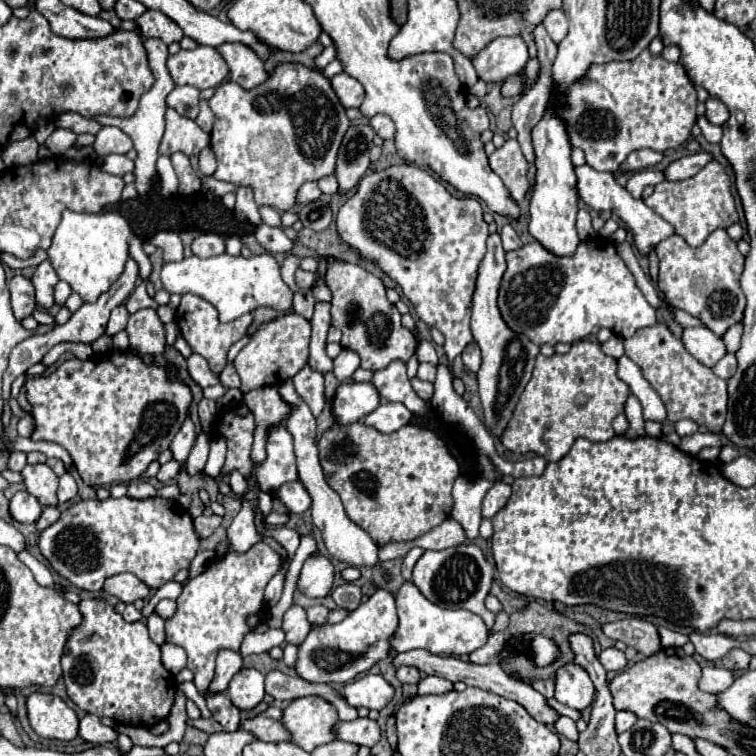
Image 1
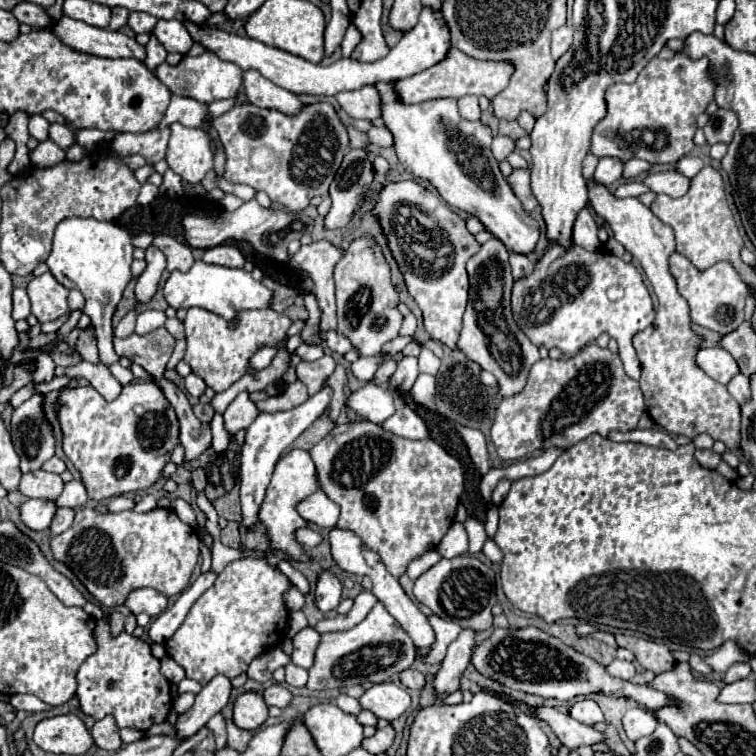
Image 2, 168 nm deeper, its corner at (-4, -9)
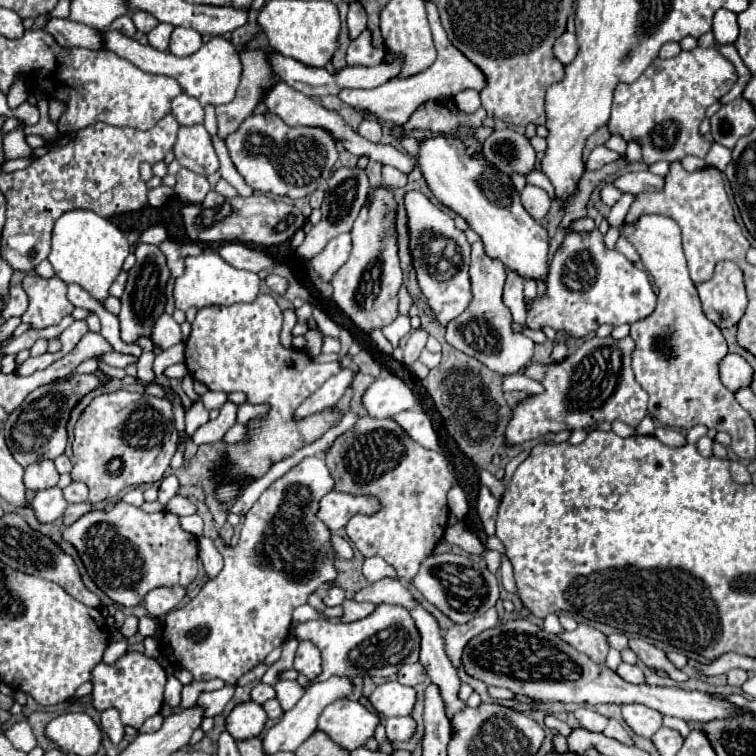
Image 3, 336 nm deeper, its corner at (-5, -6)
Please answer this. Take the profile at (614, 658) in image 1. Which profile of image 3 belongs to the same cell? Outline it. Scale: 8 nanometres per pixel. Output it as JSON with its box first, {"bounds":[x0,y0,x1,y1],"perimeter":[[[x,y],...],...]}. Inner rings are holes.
{"bounds":[616,662,644,684],"perimeter":[[[622,662],[616,672],[618,672],[626,682],[632,682],[632,684],[642,684],[642,682],[644,682],[644,674],[642,674],[642,670],[640,670],[638,666],[632,666],[632,664]]]}

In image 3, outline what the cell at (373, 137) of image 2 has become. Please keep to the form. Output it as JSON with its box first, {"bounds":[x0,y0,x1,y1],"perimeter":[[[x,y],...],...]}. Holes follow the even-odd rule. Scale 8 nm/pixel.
{"bounds":[358,120,382,144],"perimeter":[[[364,120],[364,122],[360,124],[360,128],[358,128],[358,134],[364,136],[366,140],[378,144],[380,138],[382,138],[382,126],[380,126],[380,122],[376,122],[376,120]]]}

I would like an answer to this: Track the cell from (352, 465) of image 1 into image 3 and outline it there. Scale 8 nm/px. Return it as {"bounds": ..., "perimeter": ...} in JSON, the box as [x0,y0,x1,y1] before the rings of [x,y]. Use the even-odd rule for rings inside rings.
{"bounds":[324,416,456,582],"perimeter":[[[362,416],[354,428],[336,438],[324,460],[336,482],[336,492],[374,496],[380,502],[376,514],[356,514],[346,524],[352,544],[364,558],[384,558],[402,582],[410,582],[448,526],[446,494],[456,484],[456,476],[446,456],[416,444],[392,418],[376,420]]]}

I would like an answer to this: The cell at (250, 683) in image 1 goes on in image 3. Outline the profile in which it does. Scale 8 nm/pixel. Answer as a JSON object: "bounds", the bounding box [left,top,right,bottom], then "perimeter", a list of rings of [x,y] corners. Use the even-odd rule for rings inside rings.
{"bounds":[226,700,268,740],"perimeter":[[[252,700],[238,704],[230,716],[226,718],[226,730],[236,738],[236,740],[246,740],[252,736],[258,736],[264,730],[268,716],[264,708]]]}

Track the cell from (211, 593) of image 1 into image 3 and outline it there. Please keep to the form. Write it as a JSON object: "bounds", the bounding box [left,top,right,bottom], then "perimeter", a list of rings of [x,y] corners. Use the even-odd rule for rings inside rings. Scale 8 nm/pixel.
{"bounds":[160,456,336,684],"perimeter":[[[308,456],[304,458],[298,466],[294,466],[290,472],[286,472],[282,478],[278,478],[272,486],[268,486],[260,498],[256,500],[256,504],[246,512],[246,520],[244,520],[244,526],[242,526],[242,534],[240,534],[240,540],[236,546],[216,546],[218,552],[224,556],[224,568],[222,572],[204,584],[204,588],[200,590],[200,594],[196,598],[192,598],[184,608],[178,608],[178,610],[172,610],[166,620],[164,620],[164,626],[162,626],[162,636],[160,636],[160,648],[162,652],[166,654],[166,658],[176,666],[176,668],[186,668],[194,674],[194,680],[212,680],[212,678],[222,678],[226,684],[236,684],[240,676],[244,676],[248,670],[252,670],[256,664],[260,664],[274,648],[278,648],[286,638],[288,638],[288,632],[290,632],[290,618],[292,618],[292,612],[296,606],[300,604],[306,604],[308,600],[308,594],[314,592],[318,586],[330,582],[336,578],[336,568],[334,568],[334,552],[330,548],[330,532],[326,528],[326,524],[322,520],[316,520],[316,508],[318,508],[318,500],[320,496],[328,494],[330,490],[334,488],[334,480],[326,468],[326,462],[322,456]]]}

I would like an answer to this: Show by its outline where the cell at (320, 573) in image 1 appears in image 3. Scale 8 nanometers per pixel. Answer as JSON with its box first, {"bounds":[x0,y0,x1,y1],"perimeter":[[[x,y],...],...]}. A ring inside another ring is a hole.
{"bounds":[324,586,344,606],"perimeter":[[[332,586],[332,588],[326,590],[326,594],[324,594],[324,604],[326,606],[338,606],[342,602],[344,602],[344,590],[342,588]]]}

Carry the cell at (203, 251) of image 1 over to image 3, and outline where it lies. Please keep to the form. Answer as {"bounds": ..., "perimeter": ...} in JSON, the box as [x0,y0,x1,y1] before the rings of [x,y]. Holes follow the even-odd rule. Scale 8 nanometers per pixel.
{"bounds":[218,242,272,272],"perimeter":[[[226,242],[218,254],[228,262],[232,264],[234,268],[240,268],[240,270],[250,270],[250,272],[260,272],[260,270],[266,270],[272,266],[272,258],[266,256],[264,252],[260,250],[252,250],[240,242]]]}

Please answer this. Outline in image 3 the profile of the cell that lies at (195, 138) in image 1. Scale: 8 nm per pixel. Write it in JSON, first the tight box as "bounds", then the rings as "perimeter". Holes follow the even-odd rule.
{"bounds":[174,124,218,176],"perimeter":[[[202,124],[196,126],[180,126],[178,140],[174,144],[174,154],[180,166],[210,176],[218,170],[218,158],[212,148],[212,140]]]}

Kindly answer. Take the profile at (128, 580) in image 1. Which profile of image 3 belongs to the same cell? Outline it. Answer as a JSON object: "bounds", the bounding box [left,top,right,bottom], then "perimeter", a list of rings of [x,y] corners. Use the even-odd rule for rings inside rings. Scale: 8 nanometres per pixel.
{"bounds":[144,586,186,618],"perimeter":[[[162,586],[162,588],[154,588],[144,596],[144,608],[148,610],[150,616],[160,618],[164,614],[168,614],[170,610],[174,610],[178,606],[178,602],[184,598],[186,590],[180,586]]]}

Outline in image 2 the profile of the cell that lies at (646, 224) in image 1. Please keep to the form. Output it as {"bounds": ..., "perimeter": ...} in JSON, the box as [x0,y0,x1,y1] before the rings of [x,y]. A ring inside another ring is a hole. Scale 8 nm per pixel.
{"bounds":[589,181,741,451],"perimeter":[[[589,181],[589,205],[609,223],[613,237],[633,255],[633,259],[639,261],[659,299],[653,325],[639,331],[633,339],[633,347],[641,361],[639,387],[645,395],[647,413],[671,435],[685,435],[693,439],[701,433],[709,433],[713,439],[723,441],[727,449],[739,451],[741,405],[735,403],[725,385],[713,381],[695,363],[703,337],[691,329],[689,305],[679,295],[677,283],[669,271],[669,257],[675,253],[673,229],[653,215],[641,201],[635,201],[635,197],[617,199],[605,185],[593,181]]]}

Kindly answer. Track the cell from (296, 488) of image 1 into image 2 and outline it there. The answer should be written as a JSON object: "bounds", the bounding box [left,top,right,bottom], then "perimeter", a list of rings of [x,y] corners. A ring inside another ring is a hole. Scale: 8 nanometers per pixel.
{"bounds":[297,489,339,529],"perimeter":[[[323,489],[315,491],[311,497],[307,497],[305,501],[299,503],[297,507],[299,515],[309,521],[309,523],[315,523],[319,527],[325,527],[325,529],[331,529],[337,525],[337,519],[339,519],[339,505],[333,503],[325,493]]]}

